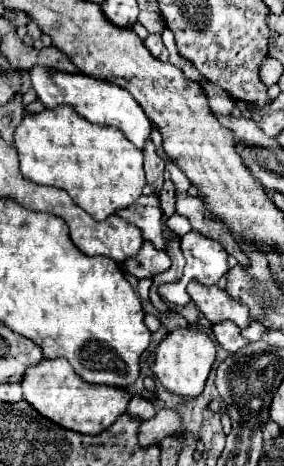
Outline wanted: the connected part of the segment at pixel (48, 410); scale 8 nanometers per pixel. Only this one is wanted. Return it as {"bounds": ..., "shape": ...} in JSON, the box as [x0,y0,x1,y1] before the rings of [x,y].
{"bounds":[22,358,130,436],"shape":[[[62,358],[42,360],[36,366],[30,366],[24,374],[22,388],[24,400],[30,402],[42,416],[68,430],[76,430],[90,436],[100,434],[102,430],[112,426],[130,402],[128,390],[118,390],[114,386],[90,386],[88,382],[82,382],[82,378],[74,374],[74,368]]]}

